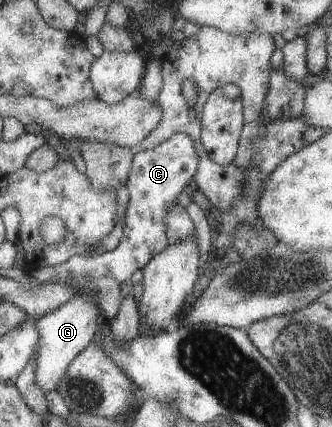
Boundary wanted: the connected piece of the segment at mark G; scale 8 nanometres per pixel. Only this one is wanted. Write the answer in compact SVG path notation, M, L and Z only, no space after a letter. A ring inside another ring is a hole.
M76 294L68 303L60 306L56 311L47 313L44 317L34 320L38 329L38 355L36 355L36 373L34 373L34 383L43 392L56 390L66 367L77 354L80 354L90 342L93 341L94 331L98 327L98 303L96 297Z

